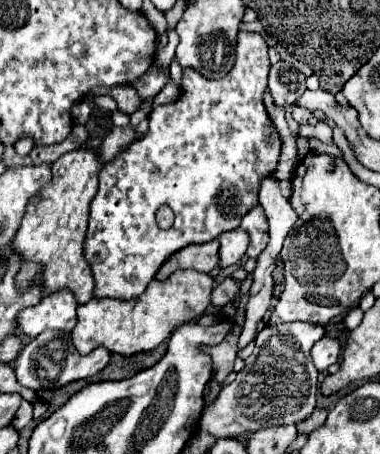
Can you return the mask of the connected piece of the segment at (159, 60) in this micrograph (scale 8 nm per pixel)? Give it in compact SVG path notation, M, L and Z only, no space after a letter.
M169 30L167 36L169 36L169 44L167 44L165 48L161 48L161 50L155 52L155 62L153 62L153 64L155 64L157 68L169 68L169 62L171 62L173 56L175 56L175 48L177 48L179 38L177 38L175 30Z

